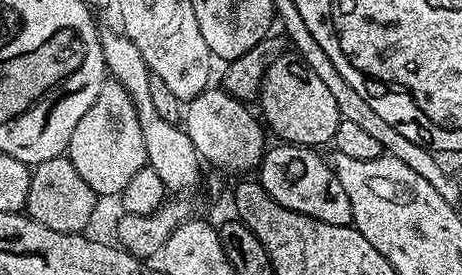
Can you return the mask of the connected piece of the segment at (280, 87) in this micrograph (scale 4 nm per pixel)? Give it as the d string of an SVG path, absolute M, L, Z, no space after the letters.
M286 52L280 53L272 58L267 69L263 71L263 85L259 87L257 102L263 105L262 117L267 117L266 125L275 132L279 140L287 144L296 146L310 146L312 148L323 148L323 145L330 143L337 132L337 124L340 120L337 103L333 100L333 95L325 88L324 81L319 80L317 76L306 66L298 57L290 58Z

